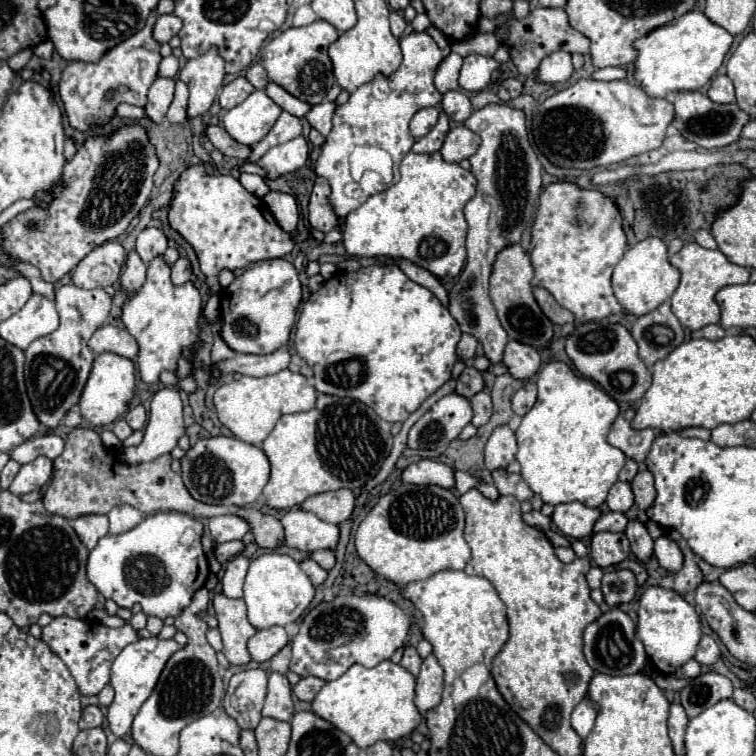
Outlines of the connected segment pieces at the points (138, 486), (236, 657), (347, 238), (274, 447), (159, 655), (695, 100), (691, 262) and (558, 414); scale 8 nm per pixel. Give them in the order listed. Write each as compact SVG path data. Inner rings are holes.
M81 426L73 428L67 436L63 454L53 460L53 466L55 466L53 482L49 484L49 488L43 496L43 504L45 504L47 512L63 516L63 518L77 518L77 516L85 516L85 514L107 514L111 508L121 506L121 504L129 504L143 514L167 512L167 510L191 514L195 518L235 514L249 524L249 528L255 536L255 542L259 546L275 548L277 544L283 542L283 526L281 526L279 518L265 514L261 510L255 510L255 508L247 508L247 506L203 504L187 492L187 488L181 480L181 474L171 470L169 454L163 454L161 458L147 462L147 464L129 466L129 464L121 462L117 458L117 454L103 448L101 438L93 428L81 428Z
M215 594L211 604L215 610L215 618L219 622L217 628L223 638L223 654L231 664L237 664L237 666L247 664L251 660L247 652L247 640L257 630L247 620L245 602L241 598L231 600L223 594Z
M407 152L401 160L401 180L391 188L371 196L363 206L353 210L345 220L343 232L343 246L347 254L359 258L375 258L375 256L393 256L405 258L437 278L443 276L457 276L465 264L465 236L467 236L467 222L463 216L465 204L475 196L475 176L469 170L463 170L459 164L447 164L439 152L433 154L415 154Z
M319 394L317 404L309 412L281 416L273 432L263 442L263 452L271 464L271 478L263 488L265 502L277 510L289 510L299 506L309 496L321 492L339 490L339 488L349 488L349 490L361 488L367 480L371 480L379 472L383 460L389 456L393 444L393 436L389 430L391 424L379 418L375 410L369 408L367 404L359 400L327 396L327 394Z
M157 636L151 638L139 638L133 644L127 644L121 654L113 660L111 666L111 686L115 690L115 700L107 710L107 722L109 728L115 736L123 736L129 732L131 722L135 718L135 714L139 712L141 704L151 696L155 682L163 670L163 666L167 664L167 660L171 658L171 654L175 654L181 646L171 638L171 640L161 640Z
M679 92L673 106L675 118L671 124L679 130L683 138L703 148L721 148L735 142L741 134L741 128L749 122L749 116L737 104L715 104L707 98L707 94L701 92Z
M695 242L685 244L677 254L669 256L671 266L675 266L681 272L681 282L671 296L671 310L679 318L679 322L689 330L699 330L709 324L719 322L719 306L715 302L717 290L729 284L745 284L749 280L749 270L743 266L737 266L725 258L721 250L707 250Z
M565 362L547 364L537 376L537 390L535 406L515 432L523 480L545 504L577 500L591 508L601 506L625 466L625 454L607 444L611 424L620 413L619 404L591 380L575 376Z

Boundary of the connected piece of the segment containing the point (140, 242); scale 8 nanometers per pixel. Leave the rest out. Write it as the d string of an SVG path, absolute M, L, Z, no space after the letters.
M145 228L139 236L137 236L137 244L135 250L139 254L139 258L149 264L153 258L161 256L167 250L167 238L159 228Z

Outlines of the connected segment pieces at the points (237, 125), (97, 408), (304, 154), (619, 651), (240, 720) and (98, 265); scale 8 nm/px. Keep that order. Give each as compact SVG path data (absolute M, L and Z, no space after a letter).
M255 90L245 102L225 112L223 126L233 140L253 146L265 138L281 112L263 90Z
M103 352L95 358L89 380L83 388L81 400L79 400L79 408L81 408L81 416L83 420L87 420L93 428L95 426L107 426L111 422L115 422L121 414L127 412L133 392L135 392L135 364L129 358L123 358L119 354L113 352Z
M297 136L285 144L267 150L265 156L257 160L257 164L267 170L271 180L275 180L283 174L299 170L301 166L307 164L307 160L309 160L309 144L303 136Z
M611 608L607 614L601 614L595 622L591 622L585 628L583 640L585 640L585 644L583 644L585 660L589 662L589 666L595 672L601 672L601 674L637 674L637 672L643 672L643 668L645 668L647 654L645 654L641 640L637 640L637 636L635 636L635 624L619 608Z
M263 668L241 670L231 676L223 698L223 708L239 728L255 730L261 720L263 700L267 696L267 672Z
M115 240L97 246L73 270L73 284L79 288L113 286L119 280L125 256L125 248Z

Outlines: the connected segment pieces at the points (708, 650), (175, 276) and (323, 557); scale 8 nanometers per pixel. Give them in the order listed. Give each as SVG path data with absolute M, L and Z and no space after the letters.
M703 636L695 654L695 660L699 664L715 664L721 658L721 650L717 646L717 642L711 636Z
M179 258L171 268L171 282L175 286L181 286L181 284L189 282L189 278L191 278L191 264L187 258Z
M315 550L315 552L311 554L311 558L313 558L315 562L319 562L319 566L325 568L325 570L331 570L333 564L335 564L335 554L333 554L333 550Z

